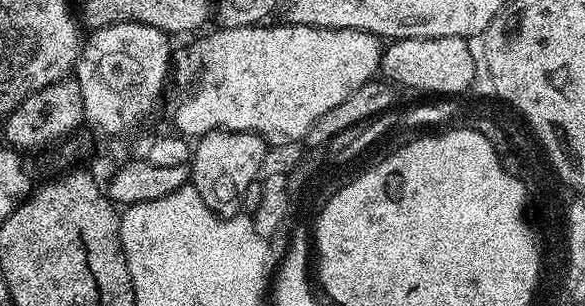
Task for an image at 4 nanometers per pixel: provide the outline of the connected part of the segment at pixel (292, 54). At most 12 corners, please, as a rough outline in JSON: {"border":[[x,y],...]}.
{"border":[[222,28],[176,57],[186,138],[304,141],[378,75],[350,28]]}

